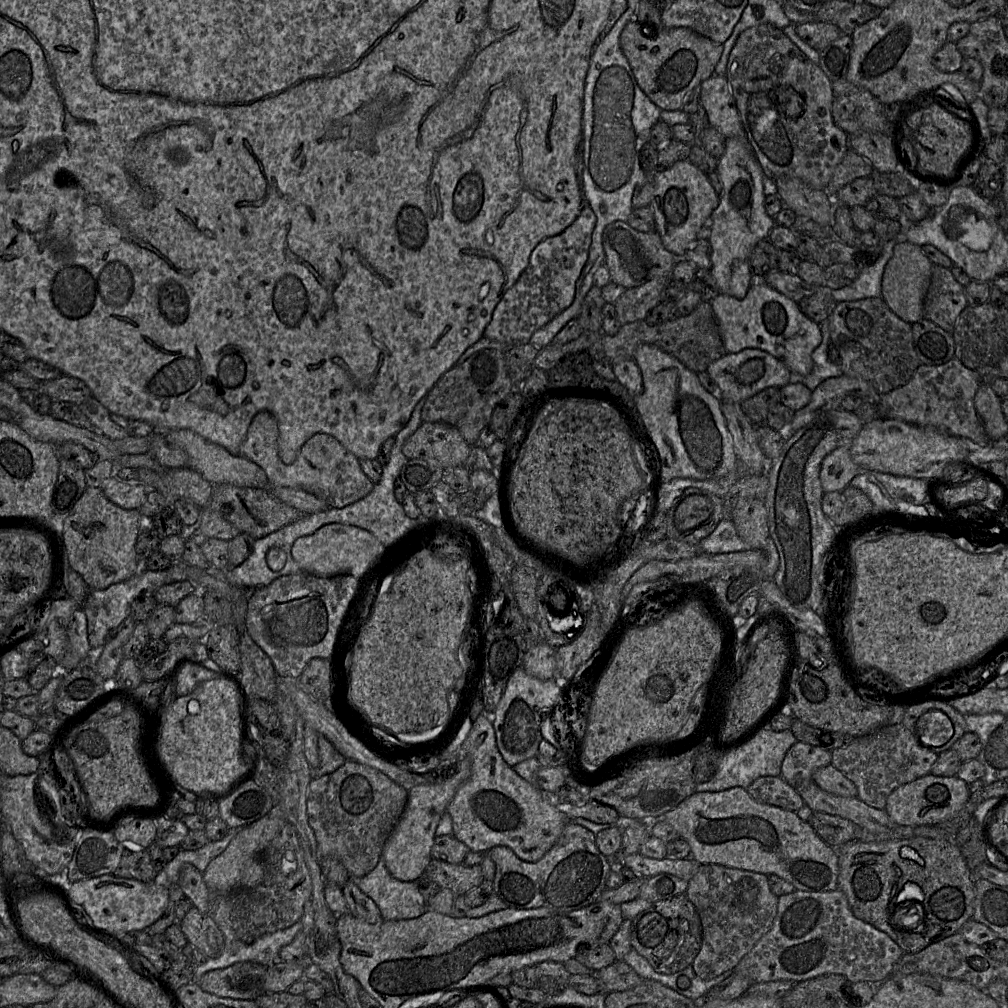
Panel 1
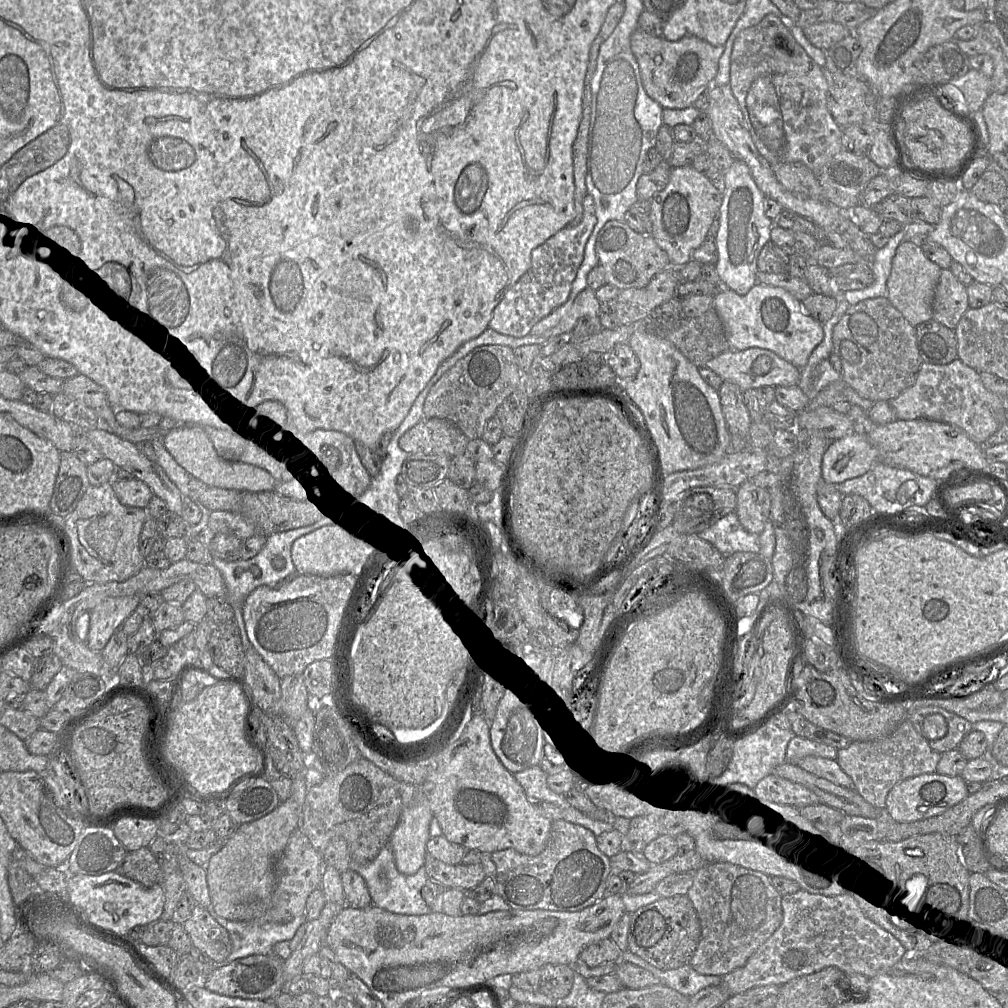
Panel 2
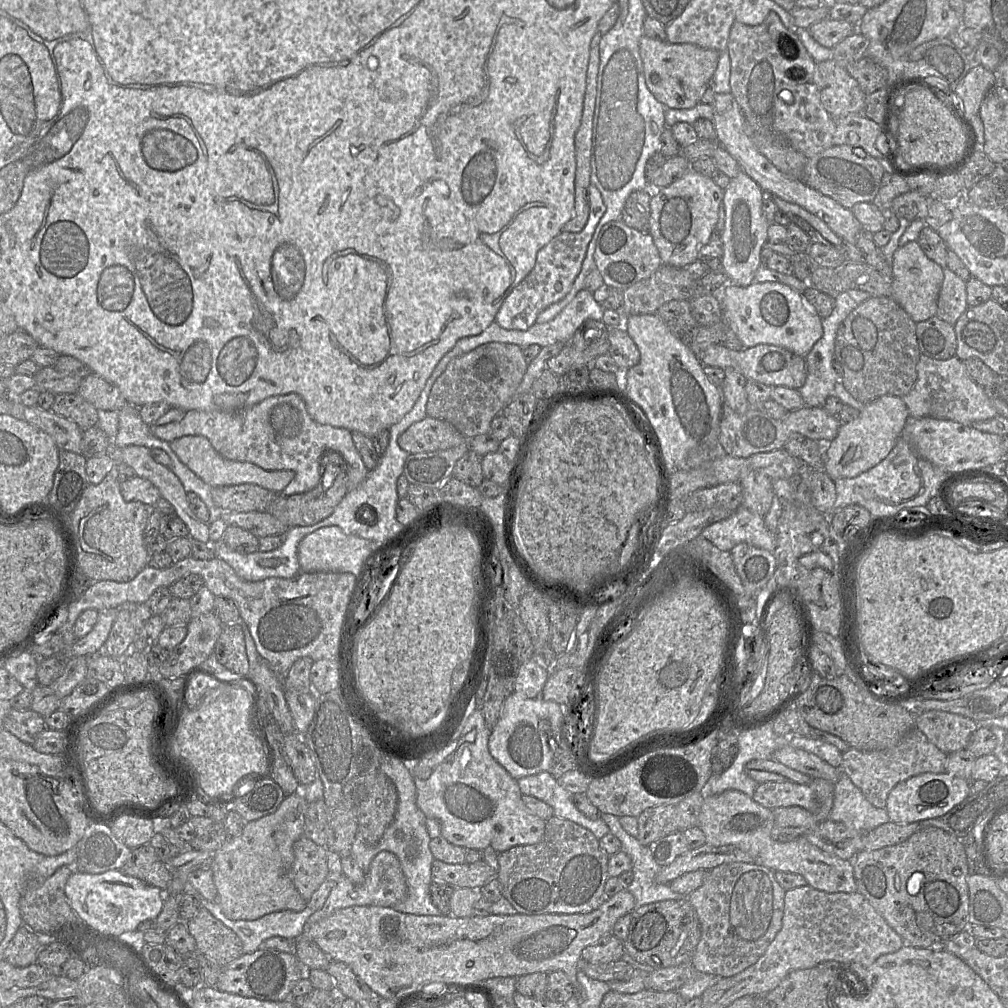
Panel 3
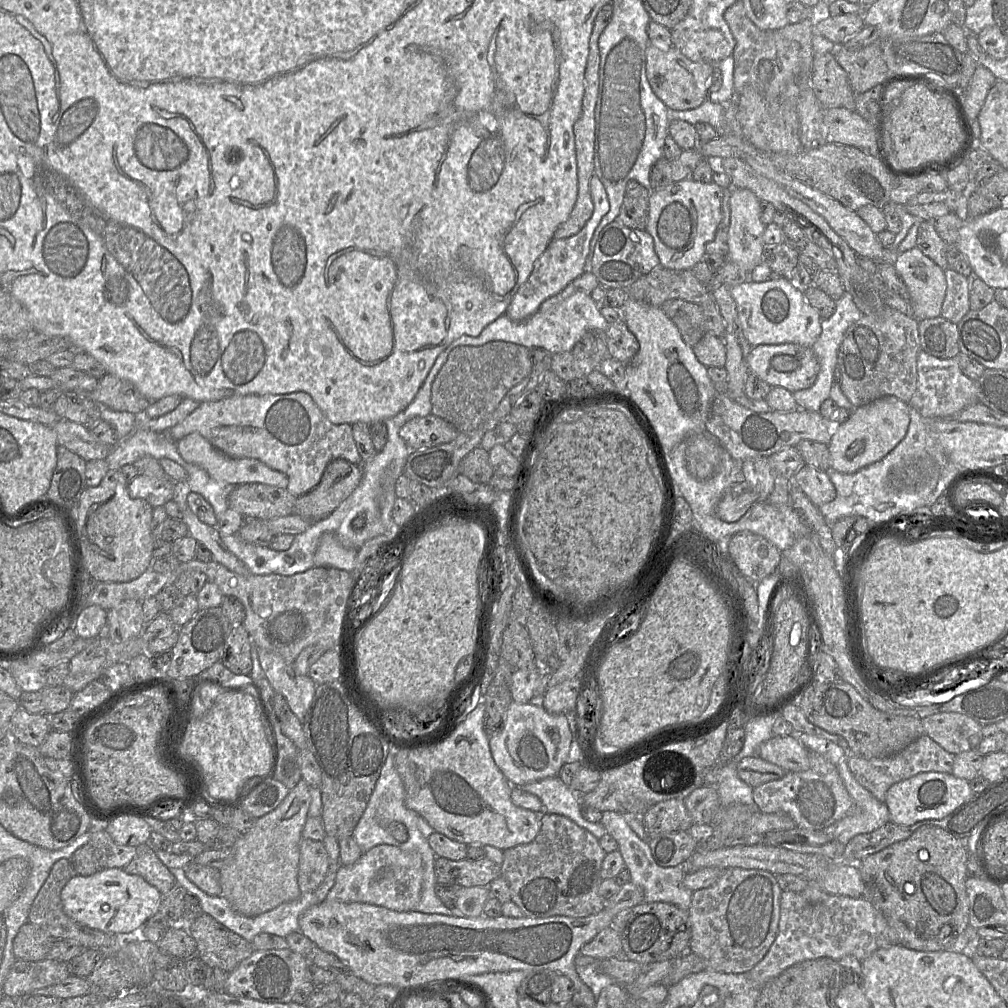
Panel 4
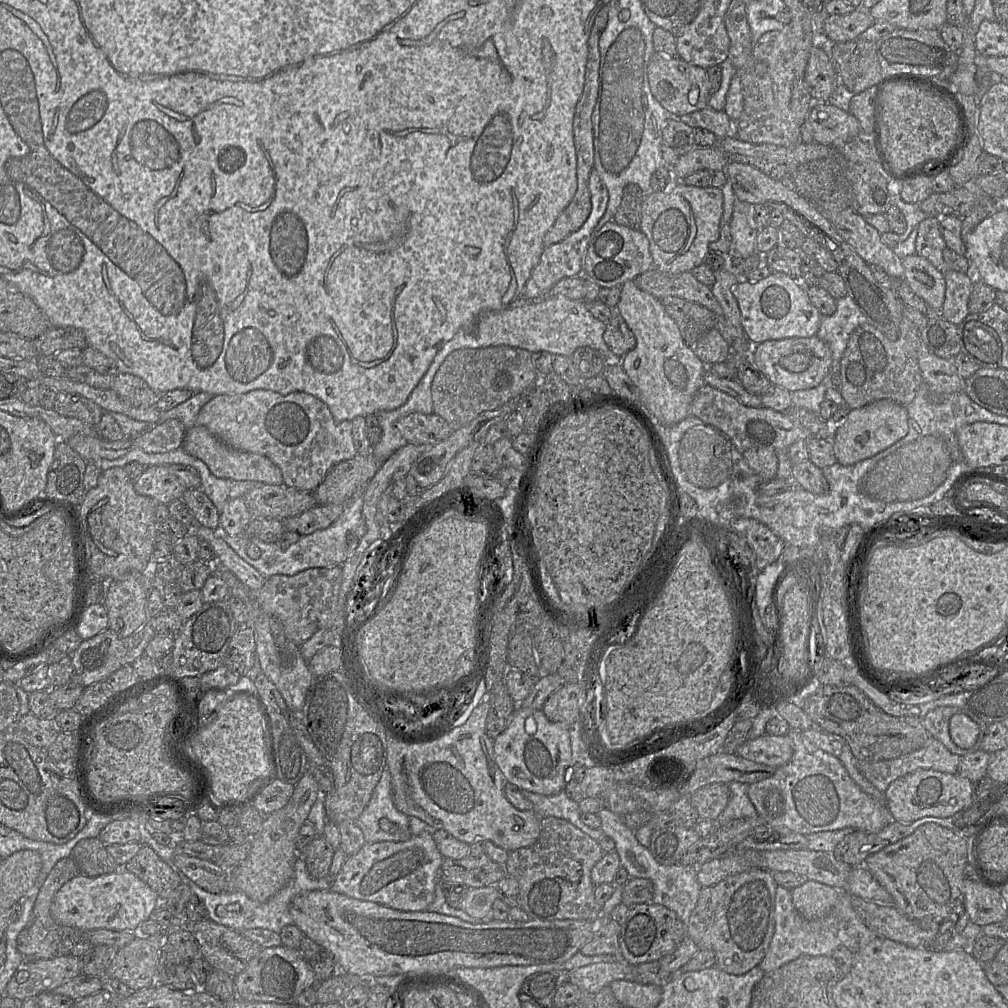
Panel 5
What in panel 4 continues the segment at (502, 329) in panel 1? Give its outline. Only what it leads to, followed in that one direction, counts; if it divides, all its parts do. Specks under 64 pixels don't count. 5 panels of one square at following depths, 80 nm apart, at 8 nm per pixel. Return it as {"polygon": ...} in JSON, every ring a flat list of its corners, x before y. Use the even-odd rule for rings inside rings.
{"polygon":[[596,175,590,180,590,193,594,205,591,218,577,234,564,239,552,239,543,254,534,263,528,279,519,287,506,309,512,321,520,322,538,311,541,304,548,298,561,292,569,283,585,272,586,259,590,250,590,242,594,231,602,217,609,212,609,200,604,185]]}

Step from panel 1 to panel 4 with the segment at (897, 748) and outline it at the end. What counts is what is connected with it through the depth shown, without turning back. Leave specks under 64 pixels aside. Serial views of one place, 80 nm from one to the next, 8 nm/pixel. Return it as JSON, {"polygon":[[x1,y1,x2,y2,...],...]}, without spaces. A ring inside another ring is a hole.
{"polygon":[[923,734,900,752,888,757,865,759,856,755,848,755,848,766,860,785,877,800,885,802,886,793,893,784,918,773,940,772,952,774,955,755,947,752,927,734]]}

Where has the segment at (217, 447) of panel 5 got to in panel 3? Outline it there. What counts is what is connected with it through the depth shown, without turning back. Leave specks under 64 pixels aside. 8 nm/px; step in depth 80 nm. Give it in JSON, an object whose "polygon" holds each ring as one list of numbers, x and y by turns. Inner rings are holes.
{"polygon":[[201,435,177,438,170,442,170,447,184,465,211,487,254,484,275,493,281,493,295,477,293,470,265,470,250,462,228,460,213,448,206,437]]}

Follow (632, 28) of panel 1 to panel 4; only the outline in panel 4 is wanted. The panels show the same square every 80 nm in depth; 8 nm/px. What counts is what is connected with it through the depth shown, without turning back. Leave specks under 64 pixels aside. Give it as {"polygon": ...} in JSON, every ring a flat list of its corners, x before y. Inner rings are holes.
{"polygon":[[650,43,646,49,646,75,650,87,657,98,672,110,692,110,708,99,709,82,716,65,691,61,674,46,661,50]]}

